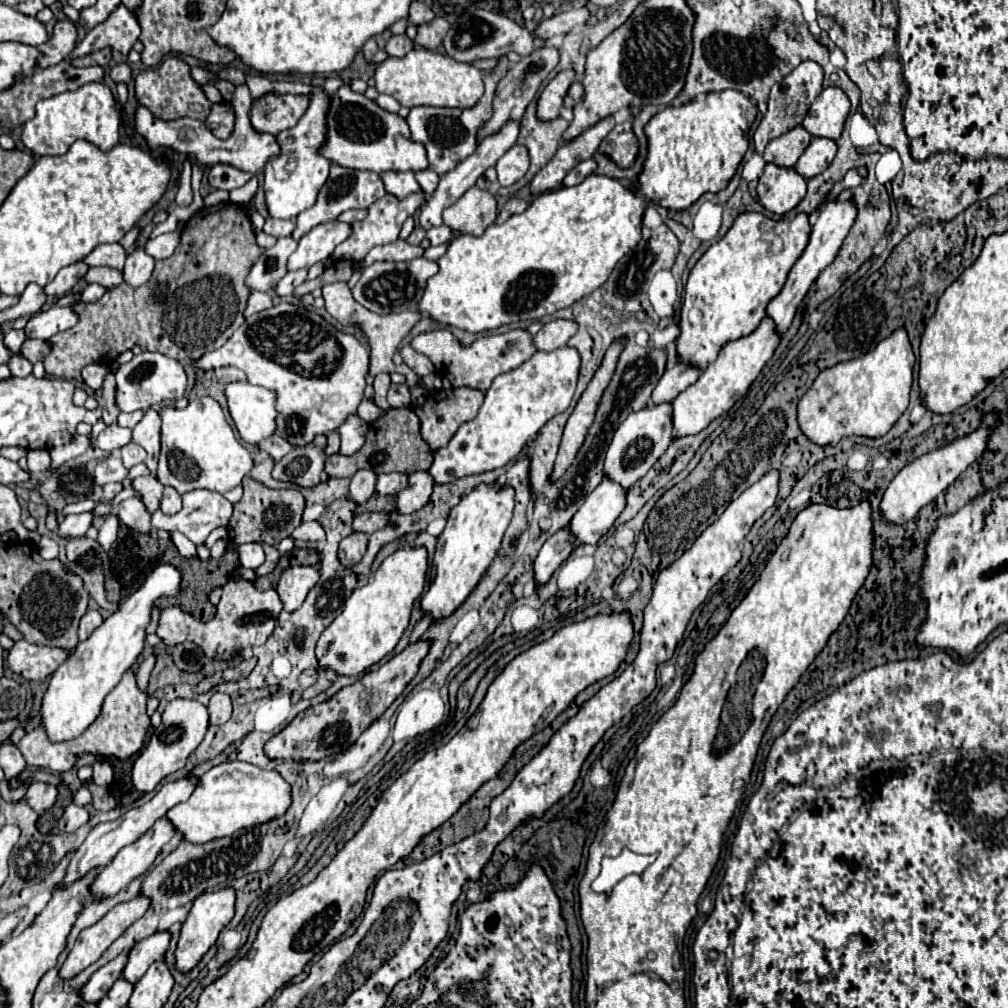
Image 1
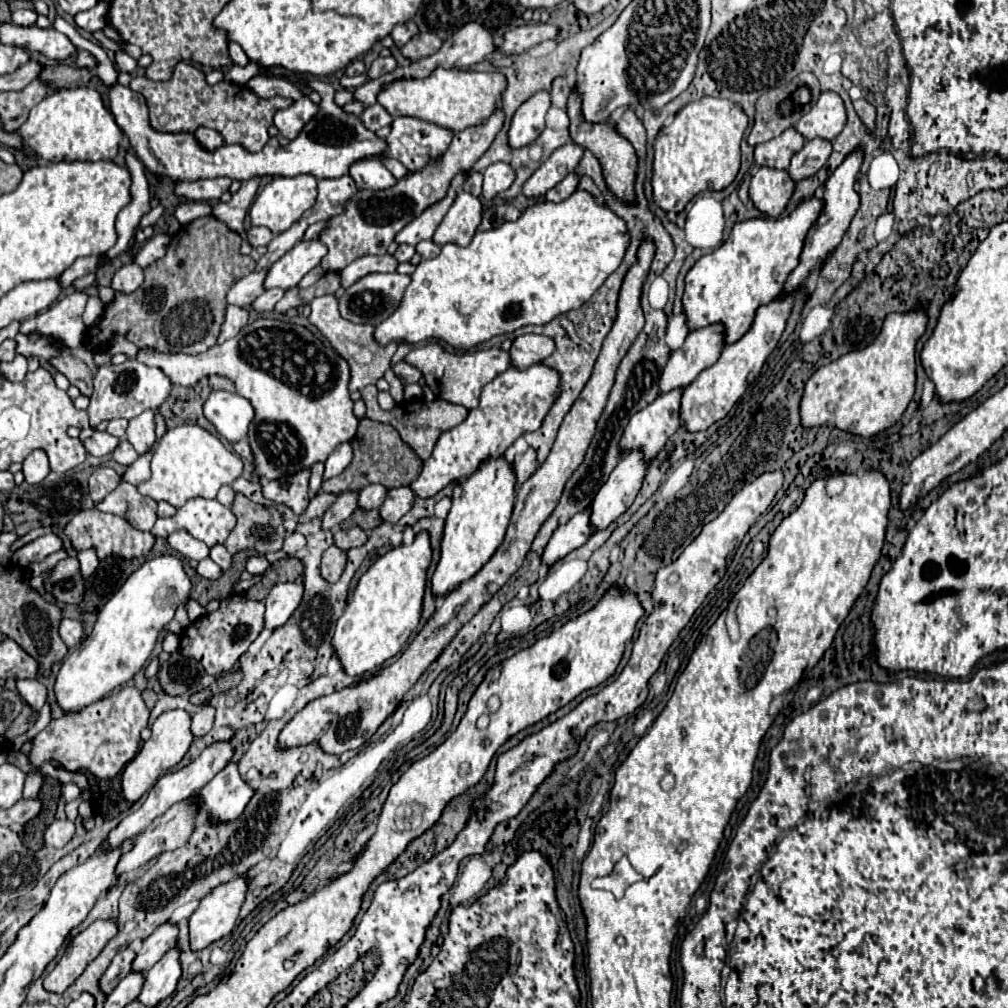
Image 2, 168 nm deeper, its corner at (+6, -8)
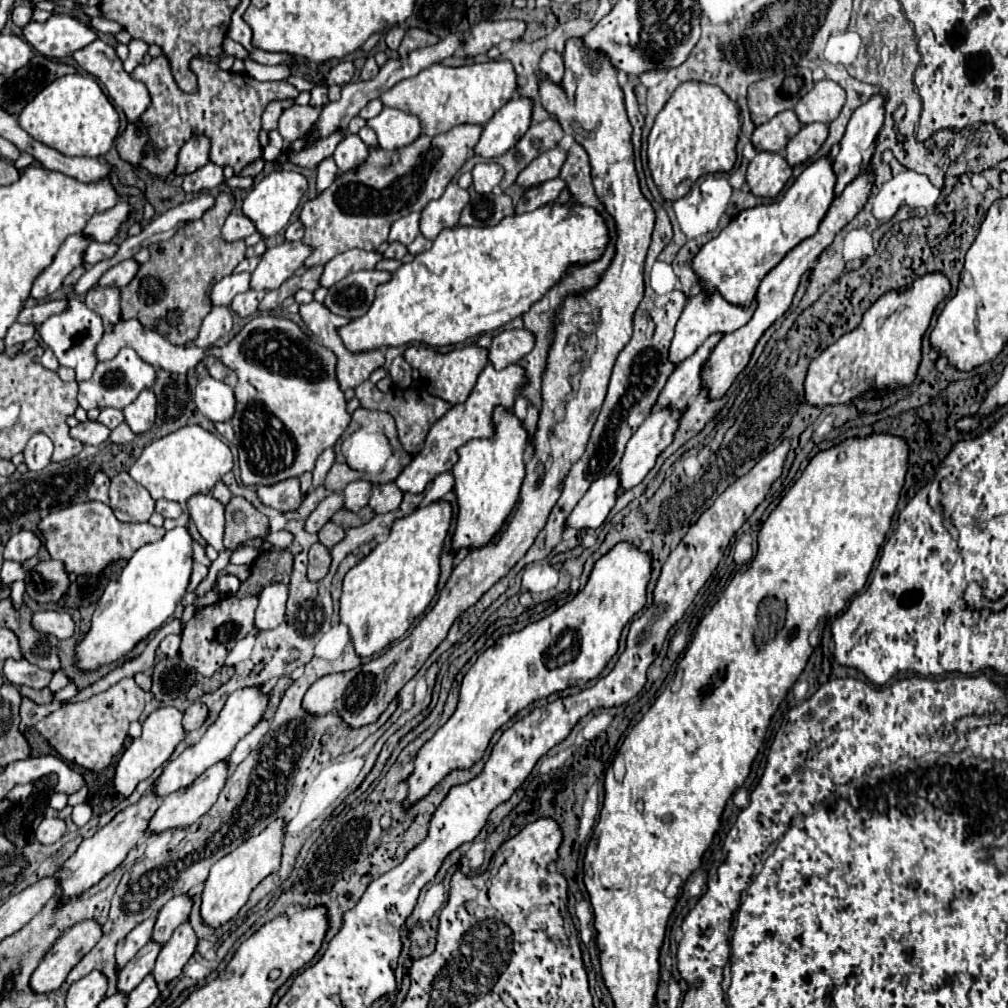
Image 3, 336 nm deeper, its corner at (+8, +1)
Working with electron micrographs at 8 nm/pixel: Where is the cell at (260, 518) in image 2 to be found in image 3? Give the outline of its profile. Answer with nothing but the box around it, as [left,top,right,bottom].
[225,497,269,551]

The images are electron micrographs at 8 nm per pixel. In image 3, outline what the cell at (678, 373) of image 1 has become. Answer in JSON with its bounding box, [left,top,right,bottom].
[669,291,755,365]

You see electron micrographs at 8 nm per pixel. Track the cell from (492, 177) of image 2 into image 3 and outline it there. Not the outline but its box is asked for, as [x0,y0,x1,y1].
[471,161,505,193]

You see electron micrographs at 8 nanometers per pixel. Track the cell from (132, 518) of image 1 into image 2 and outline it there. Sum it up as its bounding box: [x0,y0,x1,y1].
[63,508,155,560]

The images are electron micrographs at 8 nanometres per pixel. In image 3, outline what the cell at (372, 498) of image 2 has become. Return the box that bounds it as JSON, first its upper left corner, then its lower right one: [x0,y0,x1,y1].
[343,481,373,511]

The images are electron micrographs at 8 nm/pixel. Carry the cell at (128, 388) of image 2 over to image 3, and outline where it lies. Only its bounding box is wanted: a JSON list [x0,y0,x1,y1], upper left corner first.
[79,347,157,411]

